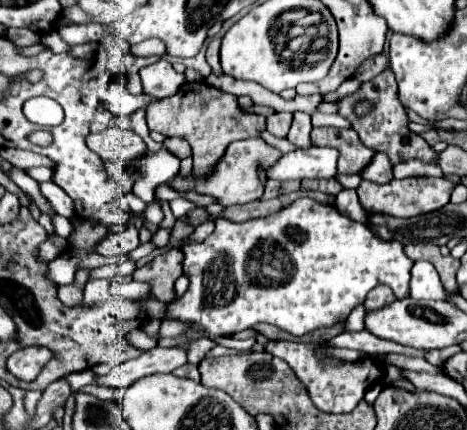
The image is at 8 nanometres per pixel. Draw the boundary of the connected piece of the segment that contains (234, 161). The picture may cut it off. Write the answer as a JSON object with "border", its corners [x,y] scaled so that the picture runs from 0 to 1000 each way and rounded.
{"border":[[[559,321],[507,326],[507,330],[490,335],[486,353],[473,363],[473,377],[465,377],[465,391],[456,391],[443,405],[443,414],[418,414],[413,400],[405,409],[383,405],[379,414],[366,419],[362,433],[379,447],[422,447],[430,456],[452,456],[473,479],[533,474],[542,465],[555,465],[563,456],[563,442],[567,442],[567,428],[555,414],[555,391],[563,391],[572,400],[576,386],[585,386],[585,377],[593,377],[593,367],[602,367],[602,353],[585,340],[576,340]]]}

